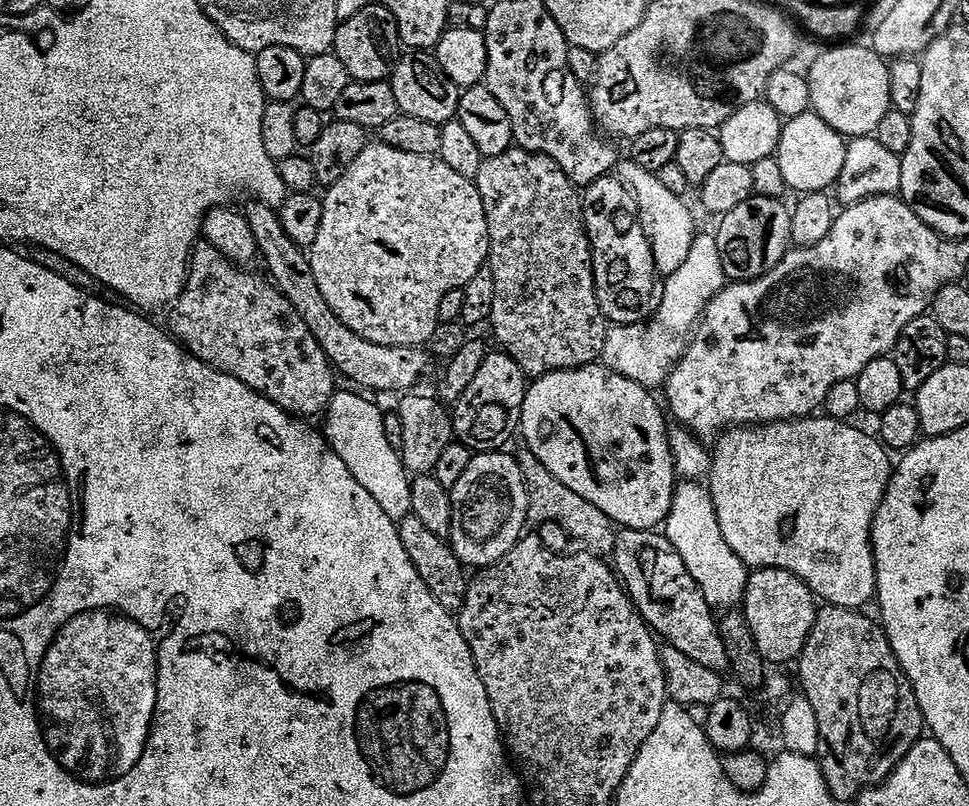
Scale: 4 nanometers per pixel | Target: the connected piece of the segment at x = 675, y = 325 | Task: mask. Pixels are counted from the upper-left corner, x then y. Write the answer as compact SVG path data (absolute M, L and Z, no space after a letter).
M696 235L680 271L663 281L652 315L638 324L609 327L604 335L603 367L622 374L622 378L630 378L630 382L638 382L643 388L663 389L669 372L684 355L685 347L709 301L725 286L726 277L715 235Z

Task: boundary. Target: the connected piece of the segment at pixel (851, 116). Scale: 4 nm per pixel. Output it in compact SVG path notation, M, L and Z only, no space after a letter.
M844 42L839 46L832 46L829 52L824 52L812 64L812 69L807 69L810 98L812 99L811 111L823 118L834 131L845 138L855 138L875 133L876 127L887 118L892 108L892 95L890 94L890 76L885 57L872 51L871 47L859 48L856 42Z

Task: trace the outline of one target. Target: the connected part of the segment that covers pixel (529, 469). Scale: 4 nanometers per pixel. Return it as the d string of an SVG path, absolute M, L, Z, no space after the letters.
M527 450L517 451L515 453L518 466L524 475L524 482L528 487L528 519L534 525L536 524L557 524L564 532L569 532L576 540L581 540L585 549L591 550L596 554L611 553L613 545L616 544L617 525L598 506L590 506L586 498L578 498L570 486L562 486L533 452Z

